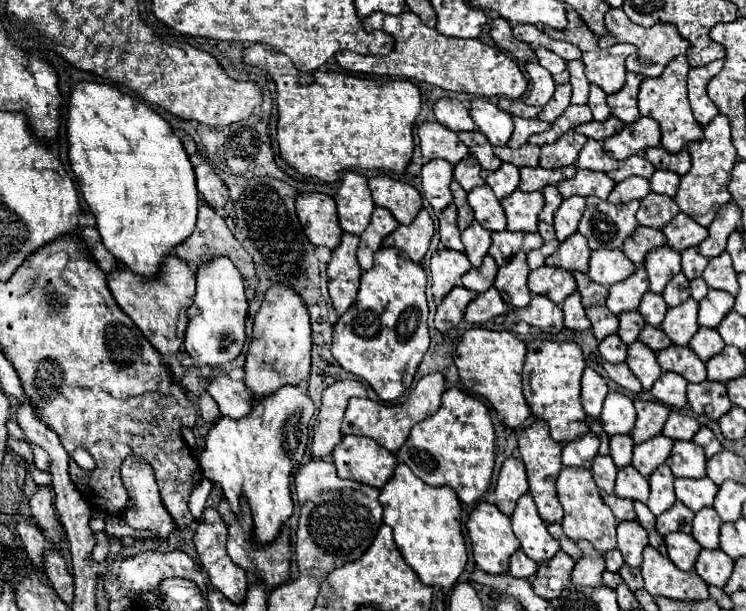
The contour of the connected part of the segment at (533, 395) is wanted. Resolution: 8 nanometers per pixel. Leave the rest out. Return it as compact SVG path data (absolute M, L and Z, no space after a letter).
M533 340L527 344L527 358L523 366L523 394L531 412L549 424L551 438L557 442L571 442L589 432L583 406L579 404L583 370L583 352L575 342Z

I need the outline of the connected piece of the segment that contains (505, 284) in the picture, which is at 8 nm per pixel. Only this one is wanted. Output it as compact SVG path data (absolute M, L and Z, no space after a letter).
M517 252L511 262L499 268L495 278L495 288L501 292L503 300L513 308L523 308L531 300L531 292L527 288L529 266L525 252Z

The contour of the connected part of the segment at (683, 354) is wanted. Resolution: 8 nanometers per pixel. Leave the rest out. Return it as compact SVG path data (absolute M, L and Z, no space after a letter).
M669 346L661 352L657 352L657 360L663 370L677 372L687 382L703 382L707 380L705 362L695 356L695 352L689 350L689 346Z

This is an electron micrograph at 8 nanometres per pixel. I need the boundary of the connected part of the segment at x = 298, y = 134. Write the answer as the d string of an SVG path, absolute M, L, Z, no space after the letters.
M267 44L245 48L243 60L263 68L277 84L277 142L281 158L305 176L339 180L343 170L393 170L403 174L413 154L413 124L421 112L421 92L411 80L361 78L347 72L315 71L313 84L301 84L291 58Z

